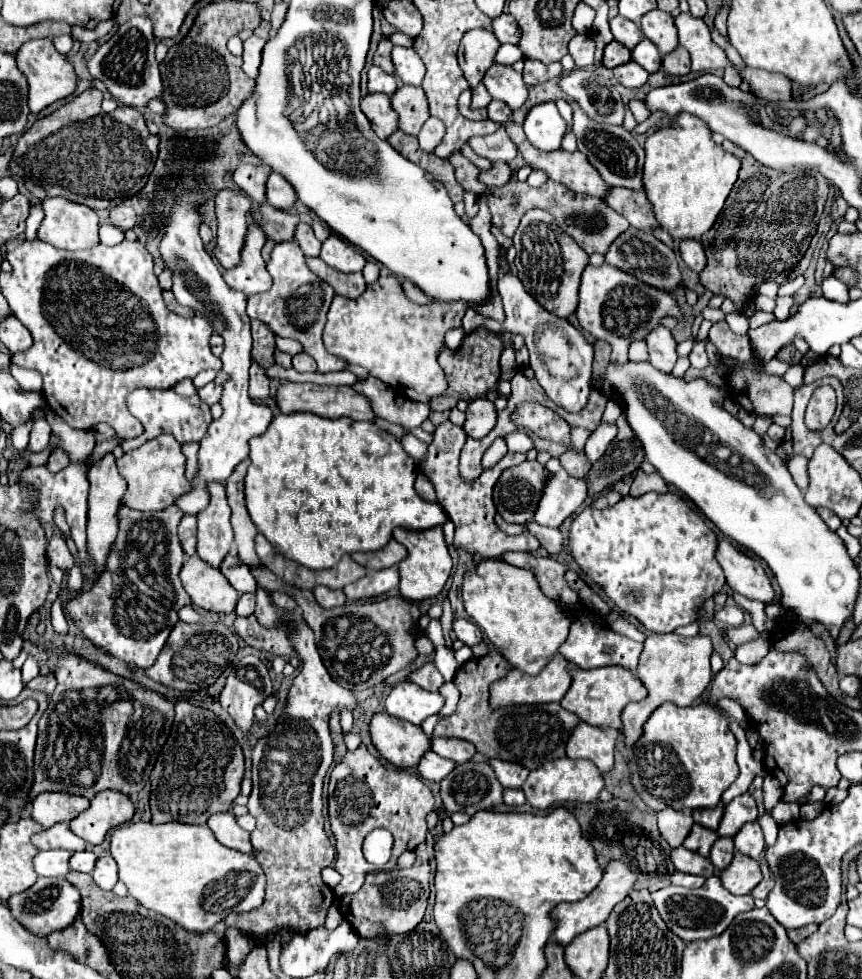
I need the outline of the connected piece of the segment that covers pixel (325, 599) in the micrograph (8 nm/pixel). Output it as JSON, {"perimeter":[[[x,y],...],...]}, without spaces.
{"perimeter":[[[316,587],[312,593],[314,593],[314,599],[318,601],[318,605],[320,605],[320,607],[326,607],[326,609],[330,609],[330,607],[338,607],[338,605],[342,605],[342,603],[346,601],[344,591],[340,591],[340,589]]]}

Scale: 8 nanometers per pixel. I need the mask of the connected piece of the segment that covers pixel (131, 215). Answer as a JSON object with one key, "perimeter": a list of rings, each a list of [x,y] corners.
{"perimeter":[[[118,205],[110,211],[110,221],[122,229],[122,231],[128,231],[136,225],[136,213],[132,207],[126,207],[126,205]]]}

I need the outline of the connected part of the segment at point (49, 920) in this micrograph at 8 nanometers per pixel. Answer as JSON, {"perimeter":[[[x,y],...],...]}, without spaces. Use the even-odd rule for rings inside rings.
{"perimeter":[[[40,877],[30,889],[22,891],[22,893],[14,893],[8,901],[6,901],[12,917],[24,927],[28,929],[32,935],[38,937],[46,937],[54,931],[62,931],[66,929],[76,917],[78,917],[78,891],[72,889],[72,885],[64,879],[64,877]]]}

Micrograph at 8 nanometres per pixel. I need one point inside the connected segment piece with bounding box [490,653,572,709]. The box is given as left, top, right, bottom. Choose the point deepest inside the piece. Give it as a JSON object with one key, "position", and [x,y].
{"position":[517,688]}

